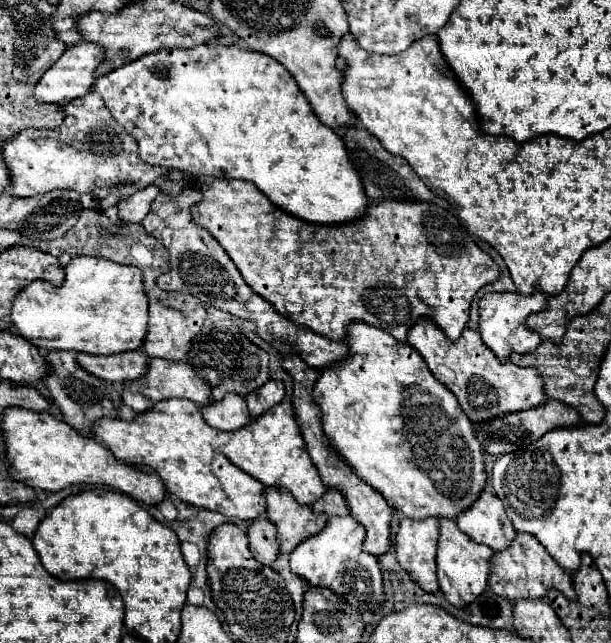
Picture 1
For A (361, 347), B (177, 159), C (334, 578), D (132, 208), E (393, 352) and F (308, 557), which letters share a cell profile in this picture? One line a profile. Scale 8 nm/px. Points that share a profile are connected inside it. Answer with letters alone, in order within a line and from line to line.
A E
B
C F
D

